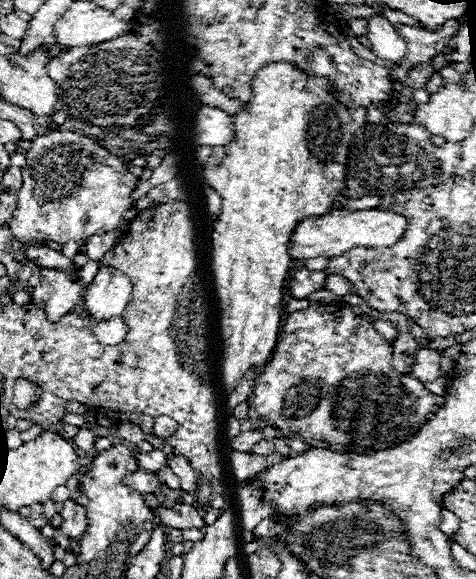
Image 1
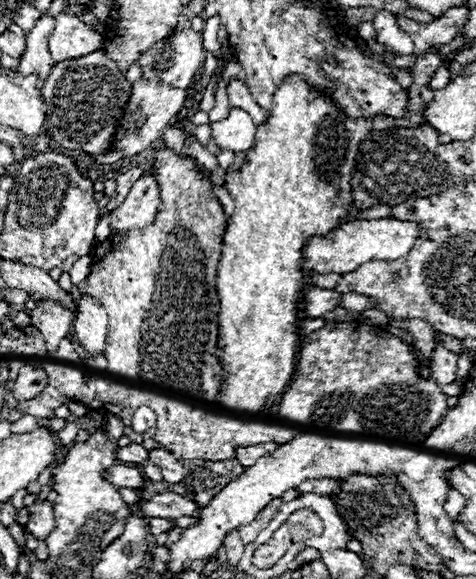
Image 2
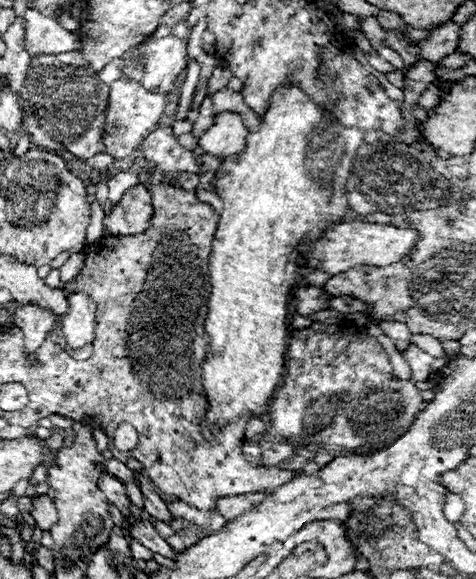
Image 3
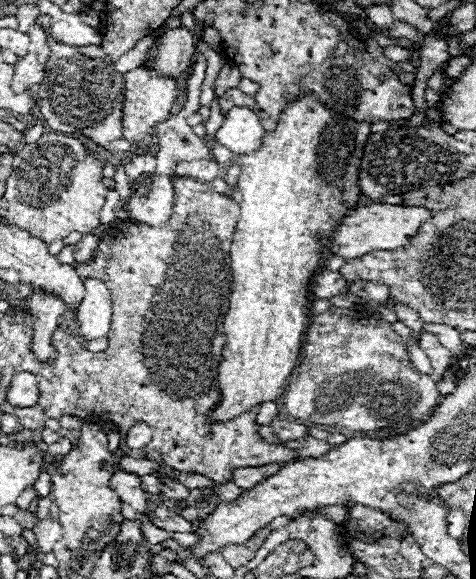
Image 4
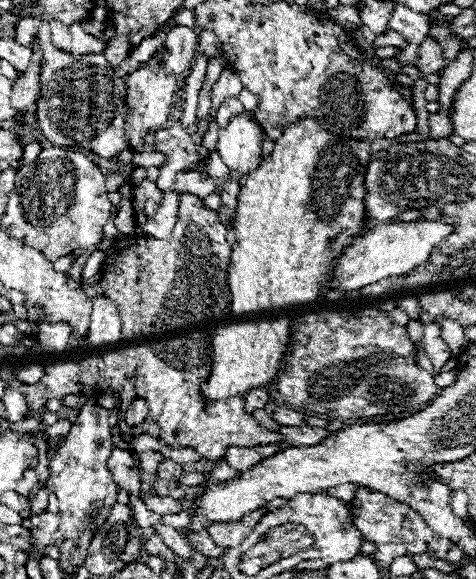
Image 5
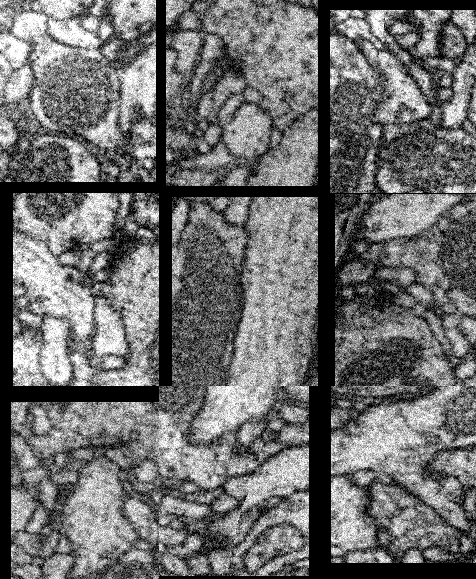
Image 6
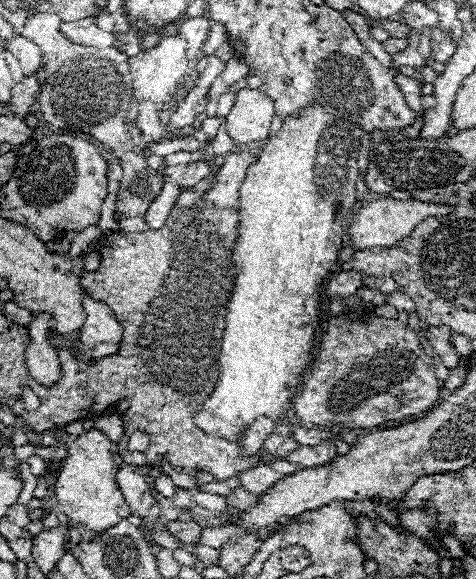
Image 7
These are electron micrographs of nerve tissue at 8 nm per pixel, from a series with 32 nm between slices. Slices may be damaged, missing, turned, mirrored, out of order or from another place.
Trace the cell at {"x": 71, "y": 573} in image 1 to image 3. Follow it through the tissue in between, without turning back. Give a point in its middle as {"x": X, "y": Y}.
{"x": 44, "y": 556}

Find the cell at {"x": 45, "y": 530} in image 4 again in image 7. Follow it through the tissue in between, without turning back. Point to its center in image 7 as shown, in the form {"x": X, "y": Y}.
{"x": 48, "y": 548}

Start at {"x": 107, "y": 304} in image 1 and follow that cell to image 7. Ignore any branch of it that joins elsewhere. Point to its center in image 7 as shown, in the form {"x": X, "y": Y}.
{"x": 100, "y": 328}

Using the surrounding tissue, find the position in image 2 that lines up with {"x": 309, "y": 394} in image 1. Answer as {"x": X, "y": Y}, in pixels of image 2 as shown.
{"x": 334, "y": 408}

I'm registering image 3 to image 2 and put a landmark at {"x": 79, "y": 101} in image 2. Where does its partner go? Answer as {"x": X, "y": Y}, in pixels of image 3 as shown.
{"x": 58, "y": 101}

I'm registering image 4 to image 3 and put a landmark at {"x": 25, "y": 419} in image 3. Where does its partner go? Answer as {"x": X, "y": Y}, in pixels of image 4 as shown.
{"x": 32, "y": 419}

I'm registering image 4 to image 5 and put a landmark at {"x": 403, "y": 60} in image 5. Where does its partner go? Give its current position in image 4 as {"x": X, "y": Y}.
{"x": 407, "y": 51}

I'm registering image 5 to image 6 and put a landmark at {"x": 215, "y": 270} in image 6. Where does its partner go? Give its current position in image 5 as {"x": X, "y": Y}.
{"x": 206, "y": 266}

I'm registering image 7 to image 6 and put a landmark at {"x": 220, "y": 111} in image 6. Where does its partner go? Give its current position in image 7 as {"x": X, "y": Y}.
{"x": 221, "y": 100}

